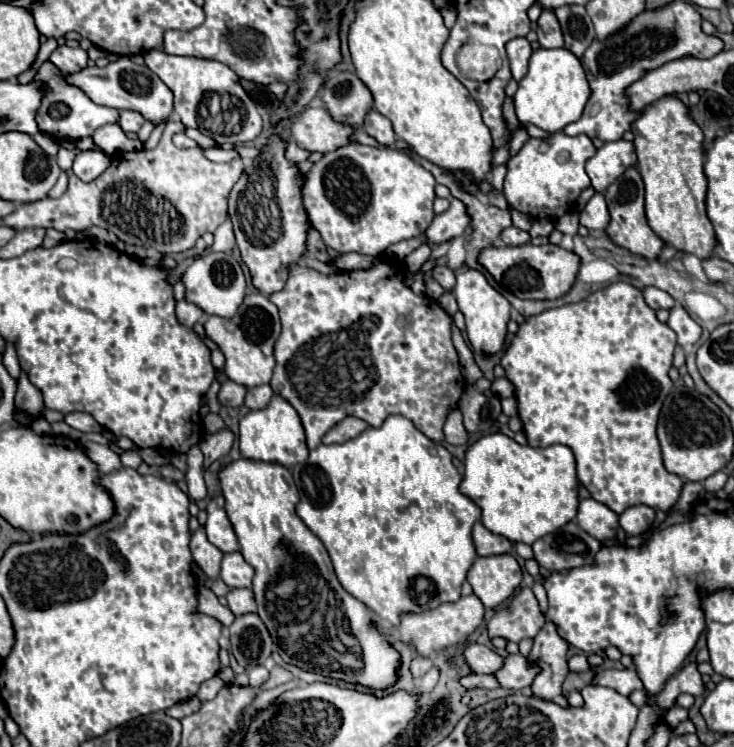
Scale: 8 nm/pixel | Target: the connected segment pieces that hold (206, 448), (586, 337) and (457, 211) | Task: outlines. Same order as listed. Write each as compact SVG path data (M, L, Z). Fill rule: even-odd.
M228 429L214 435L206 435L204 441L200 441L200 449L204 453L204 469L208 469L216 459L228 455L232 441L234 441L234 435Z
M616 281L578 303L548 309L526 319L500 361L506 377L516 387L518 415L528 445L568 445L576 455L580 483L596 501L618 515L636 505L668 511L680 499L684 481L664 469L656 439L660 407L672 389L668 369L672 367L674 347L676 333L656 319L656 311L644 303L642 291L626 281Z
M452 199L448 211L444 211L442 215L436 215L432 225L424 233L426 245L434 247L434 245L442 245L446 241L452 241L452 239L464 235L468 225L470 225L470 217L466 215L466 207L458 199Z

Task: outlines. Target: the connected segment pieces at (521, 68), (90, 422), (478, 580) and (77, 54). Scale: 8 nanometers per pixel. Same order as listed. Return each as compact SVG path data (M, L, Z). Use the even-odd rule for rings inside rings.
M518 37L506 45L506 51L508 51L510 67L512 67L512 77L520 81L528 73L528 61L532 57L532 47L524 37Z
M68 413L68 415L64 417L64 421L66 421L72 429L78 429L78 431L82 431L82 433L90 433L90 431L102 433L102 425L98 425L98 423L92 419L92 415L88 415L88 413Z
M512 555L478 557L468 571L468 581L484 607L492 609L516 591L522 581L522 569Z
M60 45L56 51L52 51L48 61L54 63L64 73L76 73L88 65L88 55L82 47Z

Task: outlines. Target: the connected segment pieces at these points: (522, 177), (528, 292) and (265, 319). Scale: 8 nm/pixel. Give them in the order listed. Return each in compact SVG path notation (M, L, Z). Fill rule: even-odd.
M554 133L544 139L528 139L524 147L510 157L508 175L504 179L504 197L510 209L516 209L532 219L560 219L578 199L578 195L590 187L584 163L596 153L590 137Z
M532 243L518 247L486 247L478 255L478 263L494 277L494 281L514 293L520 299L558 299L562 297L574 283L574 277L580 267L578 255L566 251L558 245L542 245L536 247Z
M262 293L246 295L238 313L230 319L222 317L208 317L204 323L206 335L220 347L220 351L226 357L224 373L244 387L256 387L270 383L272 371L274 371L274 343L280 335L280 317L276 305Z

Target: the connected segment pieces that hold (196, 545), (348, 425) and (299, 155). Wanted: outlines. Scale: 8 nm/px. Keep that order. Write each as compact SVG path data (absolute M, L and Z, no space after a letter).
M200 527L192 539L190 539L190 551L192 551L192 557L194 561L198 563L198 567L206 573L206 577L210 581L218 579L220 575L220 561L222 561L222 551L216 549L208 539L206 539L206 533L204 533L204 527Z
M346 417L344 421L340 421L338 425L334 425L324 437L322 443L346 443L348 439L354 439L356 435L360 435L366 429L366 423L362 419L356 417Z
M290 141L288 151L286 151L286 157L288 157L290 161L294 161L294 163L302 163L302 161L306 161L306 159L310 157L310 151L304 151L302 147L296 147L294 141Z

